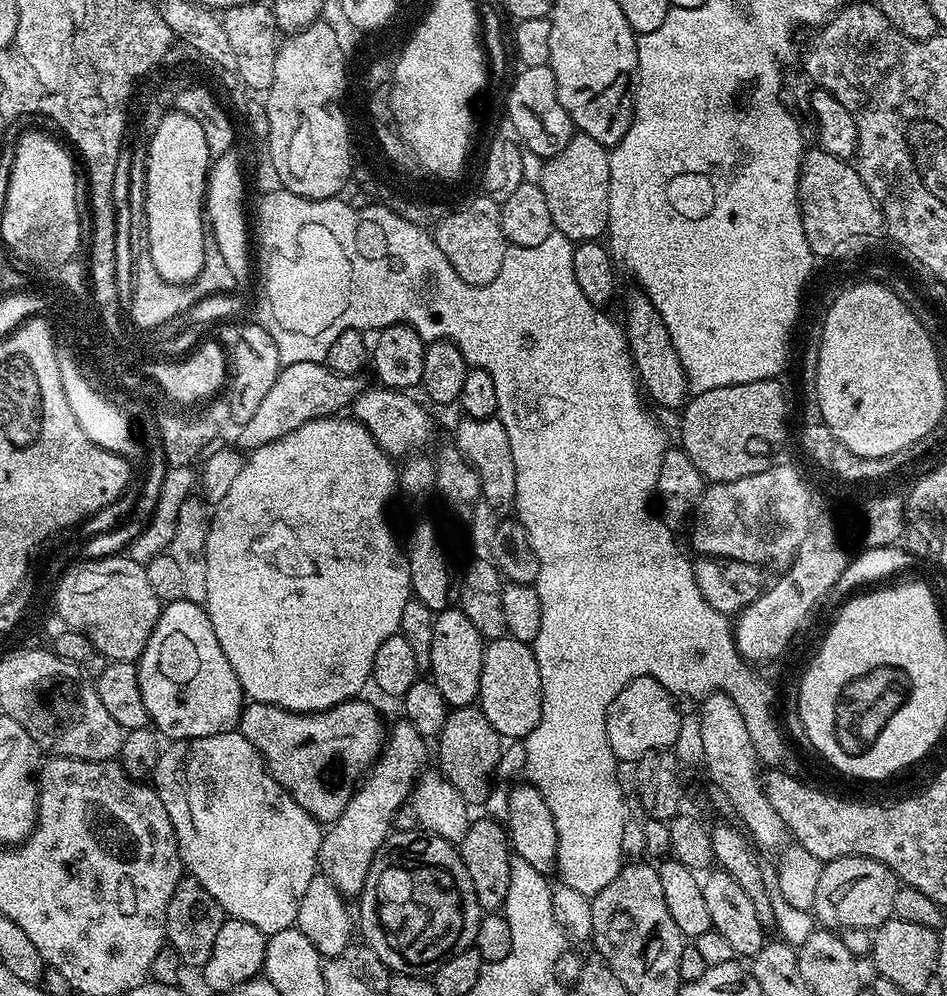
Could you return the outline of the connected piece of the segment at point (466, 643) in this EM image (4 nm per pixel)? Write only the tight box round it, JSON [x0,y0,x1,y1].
[430,606,486,708]

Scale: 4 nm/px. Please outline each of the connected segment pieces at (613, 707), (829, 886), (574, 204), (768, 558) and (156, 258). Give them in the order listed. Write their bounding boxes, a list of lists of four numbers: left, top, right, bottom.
[[606,676,682,762],[812,856,901,930],[540,134,610,240],[690,463,814,566],[144,110,210,284]]

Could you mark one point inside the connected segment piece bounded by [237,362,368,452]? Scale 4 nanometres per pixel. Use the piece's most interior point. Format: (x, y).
(304, 391)

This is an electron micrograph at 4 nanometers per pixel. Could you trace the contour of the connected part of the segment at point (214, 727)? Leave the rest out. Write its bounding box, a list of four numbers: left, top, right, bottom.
[136,599,246,742]

